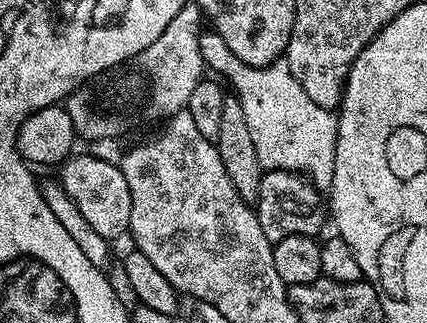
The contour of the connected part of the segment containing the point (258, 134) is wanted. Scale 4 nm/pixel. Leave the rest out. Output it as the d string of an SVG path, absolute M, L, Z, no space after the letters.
M202 30L199 53L209 71L218 71L222 75L220 78L234 87L230 88L243 105L247 129L251 132L251 141L262 168L265 171L296 171L305 176L318 191L328 192L335 173L336 114L315 105L315 101L303 93L303 85L295 81L288 63L278 61L266 67L247 65L239 61L231 49L227 49L217 31Z

